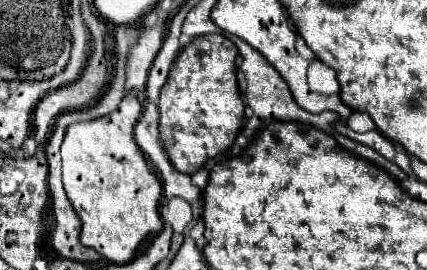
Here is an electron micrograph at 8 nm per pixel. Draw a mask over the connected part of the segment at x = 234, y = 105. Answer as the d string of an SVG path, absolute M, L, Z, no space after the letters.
M223 35L195 37L177 57L161 89L161 141L171 163L187 175L199 171L207 159L225 153L237 139L245 105L237 89L237 49Z

